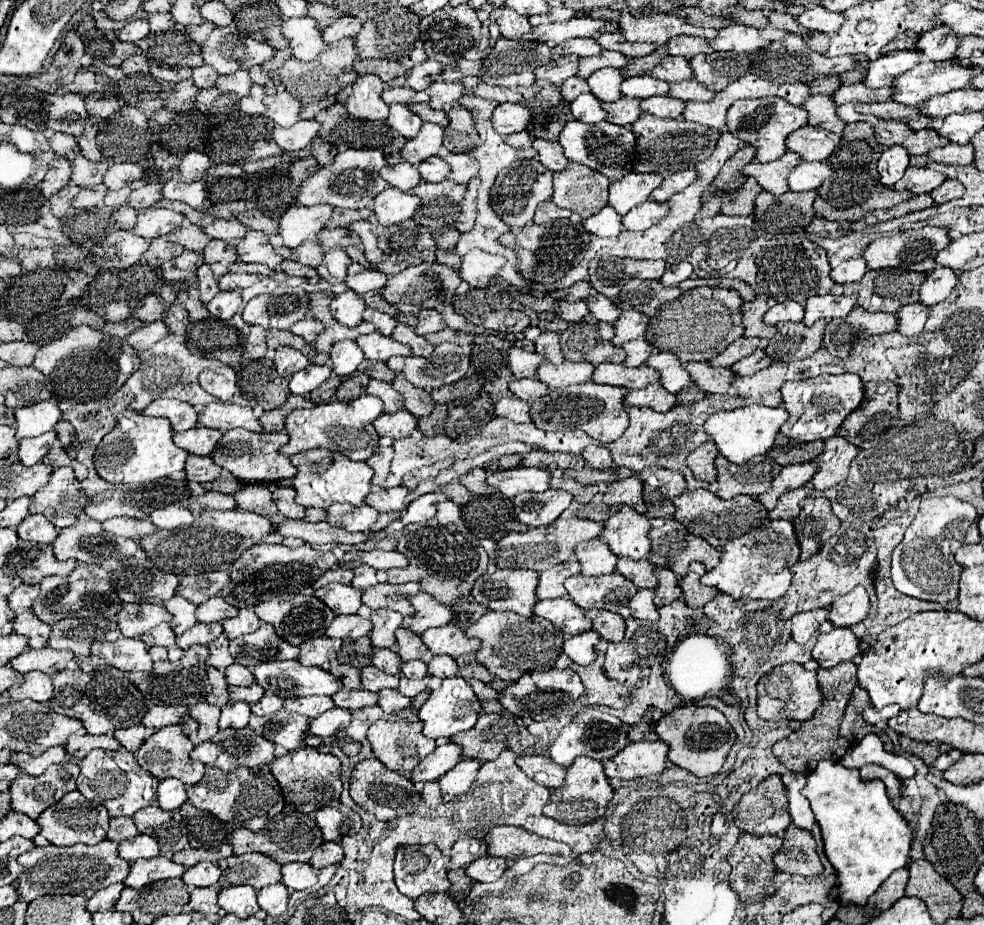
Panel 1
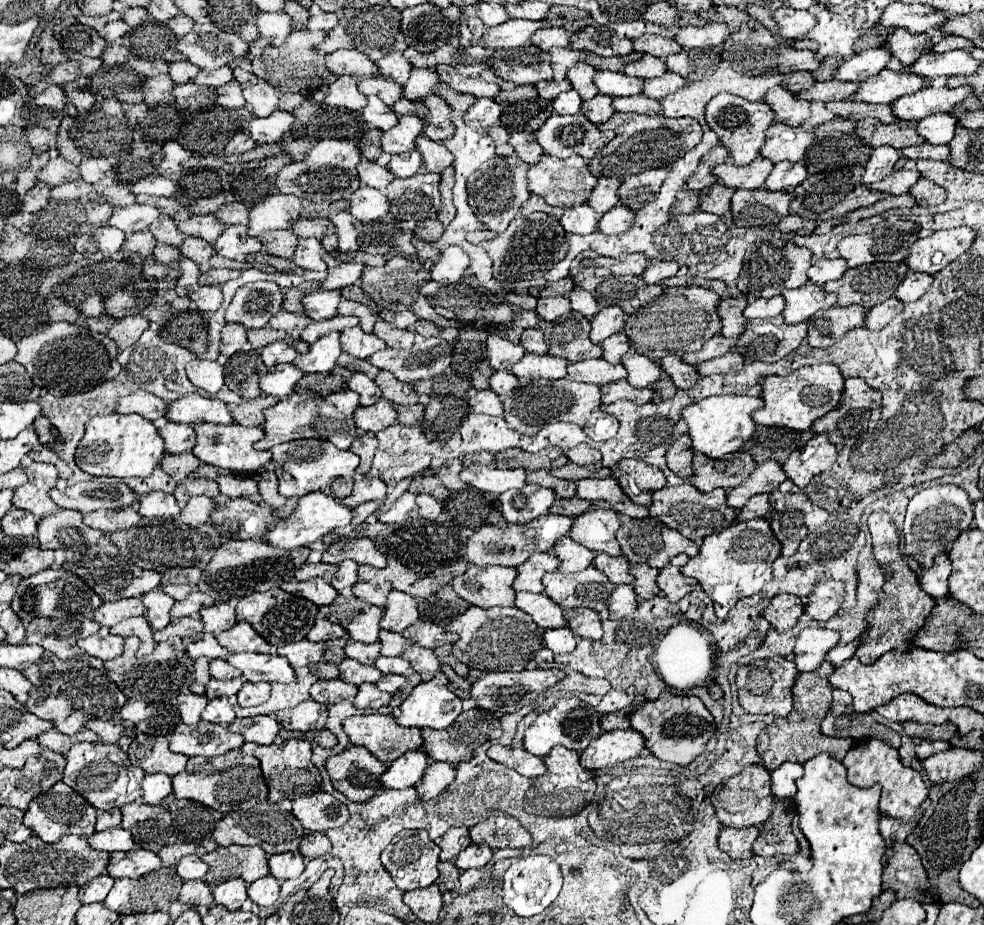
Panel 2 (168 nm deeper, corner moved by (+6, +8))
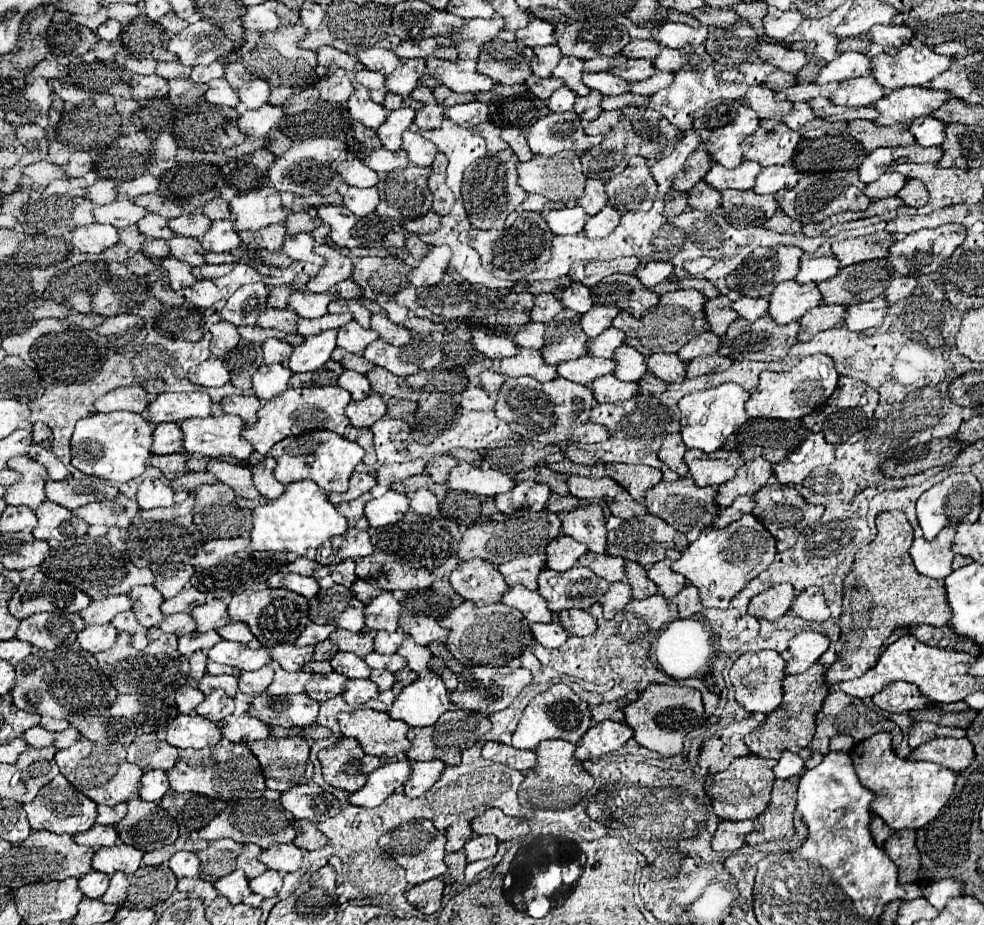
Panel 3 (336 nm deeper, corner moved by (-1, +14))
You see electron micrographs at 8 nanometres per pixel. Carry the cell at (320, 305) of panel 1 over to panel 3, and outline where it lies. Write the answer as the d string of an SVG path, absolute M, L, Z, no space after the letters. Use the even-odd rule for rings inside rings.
M273 286L269 288L269 298L267 298L267 304L271 308L277 308L277 310L283 310L287 306L287 298L291 296L293 288L291 286Z

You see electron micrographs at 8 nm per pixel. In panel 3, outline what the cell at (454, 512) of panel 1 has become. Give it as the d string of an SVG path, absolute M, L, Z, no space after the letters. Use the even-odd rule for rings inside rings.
M417 490L409 496L409 506L417 514L433 514L439 510L439 502L433 492L429 490Z

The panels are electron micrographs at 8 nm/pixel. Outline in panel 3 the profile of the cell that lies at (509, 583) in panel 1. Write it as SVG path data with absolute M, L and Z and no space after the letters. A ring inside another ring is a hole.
M481 558L459 564L451 572L449 584L463 600L471 600L475 606L497 604L507 590L499 570Z

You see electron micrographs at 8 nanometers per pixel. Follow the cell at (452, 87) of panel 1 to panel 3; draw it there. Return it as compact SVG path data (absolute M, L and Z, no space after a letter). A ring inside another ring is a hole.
M419 58L403 60L397 70L385 76L385 86L393 94L409 96L411 90L415 90L415 86L419 84L419 78L423 74L425 74L425 60L419 60Z

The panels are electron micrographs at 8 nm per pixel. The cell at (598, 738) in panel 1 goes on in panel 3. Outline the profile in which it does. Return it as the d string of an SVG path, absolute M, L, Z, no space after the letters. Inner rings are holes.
M553 684L545 692L539 692L535 698L529 700L529 704L523 710L523 716L517 724L517 730L513 732L511 746L513 748L535 748L539 742L549 738L561 738L567 742L577 742L581 734L587 732L591 726L591 710L589 706L579 700L579 696L565 684Z

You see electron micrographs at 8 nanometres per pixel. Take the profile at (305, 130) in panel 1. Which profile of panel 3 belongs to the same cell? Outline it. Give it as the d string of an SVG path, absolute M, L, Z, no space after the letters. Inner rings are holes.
M261 106L257 110L247 110L237 118L237 128L247 134L247 136L255 136L255 138L263 138L271 128L275 128L279 124L279 120L283 118L283 106Z

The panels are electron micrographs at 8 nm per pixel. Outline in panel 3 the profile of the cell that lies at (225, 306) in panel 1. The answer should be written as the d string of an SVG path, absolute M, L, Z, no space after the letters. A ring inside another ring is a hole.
M199 280L195 282L193 286L181 290L181 294L191 300L197 308L205 310L205 308L211 308L219 298L223 298L223 290L219 290L211 280Z

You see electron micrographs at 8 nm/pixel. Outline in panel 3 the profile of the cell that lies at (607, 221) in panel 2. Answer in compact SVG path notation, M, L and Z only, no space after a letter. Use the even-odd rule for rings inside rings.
M605 206L599 214L595 214L587 220L583 234L587 238L605 238L607 234L611 234L615 230L619 220L621 220L619 212L613 206Z

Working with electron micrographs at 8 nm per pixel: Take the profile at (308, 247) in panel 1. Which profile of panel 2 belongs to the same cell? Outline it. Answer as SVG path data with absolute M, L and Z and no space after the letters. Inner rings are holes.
M280 230L280 232L266 232L262 236L262 244L266 252L282 258L292 258L296 246L298 246L298 236L292 230Z

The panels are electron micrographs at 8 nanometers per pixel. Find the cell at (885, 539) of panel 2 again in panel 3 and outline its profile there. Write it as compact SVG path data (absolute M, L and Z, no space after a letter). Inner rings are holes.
M899 510L881 512L875 524L875 540L857 550L851 572L843 580L843 606L839 618L841 636L835 644L837 660L827 668L825 674L827 686L863 676L877 662L883 646L897 628L911 624L945 626L947 618L951 618L943 580L921 576L915 570L915 564L909 556L913 528L907 516Z

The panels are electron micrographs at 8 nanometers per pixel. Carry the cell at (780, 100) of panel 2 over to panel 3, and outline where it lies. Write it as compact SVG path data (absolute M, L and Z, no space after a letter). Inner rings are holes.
M753 86L743 98L739 98L739 102L743 106L751 108L759 116L759 120L781 122L791 110L791 102L787 102L787 100L777 102L775 92L769 90L767 86Z

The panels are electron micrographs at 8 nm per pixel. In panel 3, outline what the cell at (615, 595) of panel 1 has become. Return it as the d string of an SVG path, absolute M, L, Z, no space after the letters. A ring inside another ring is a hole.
M575 566L567 572L555 572L545 568L539 574L539 594L547 600L547 608L551 612L579 608L589 610L603 592L607 592L609 582L603 582L593 570L585 566Z

